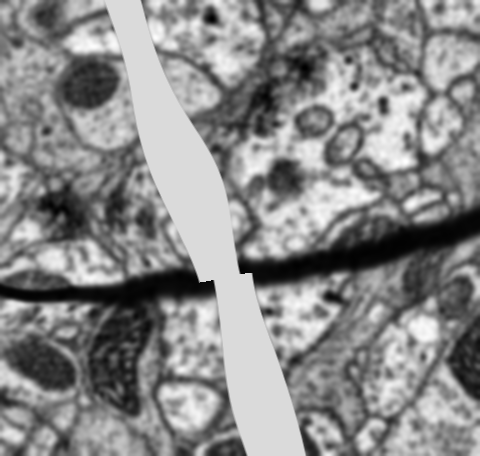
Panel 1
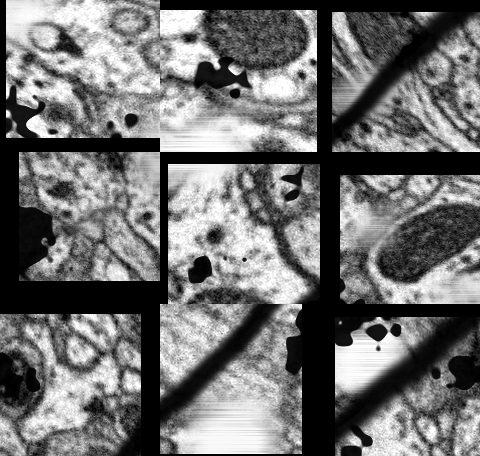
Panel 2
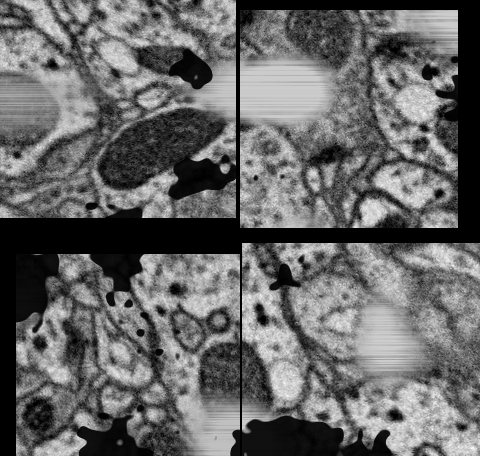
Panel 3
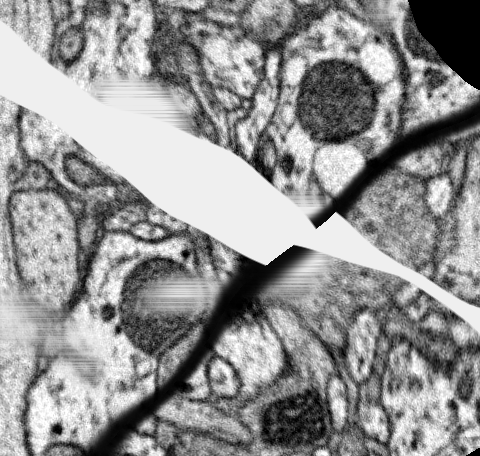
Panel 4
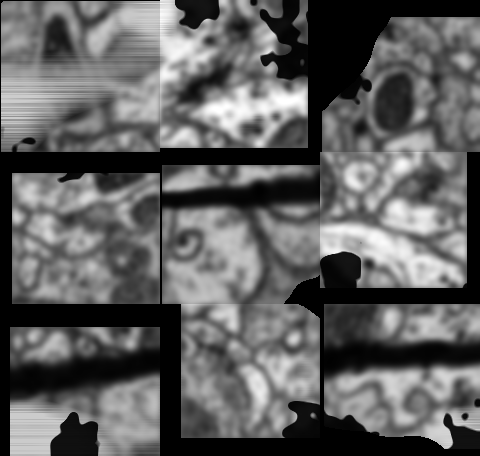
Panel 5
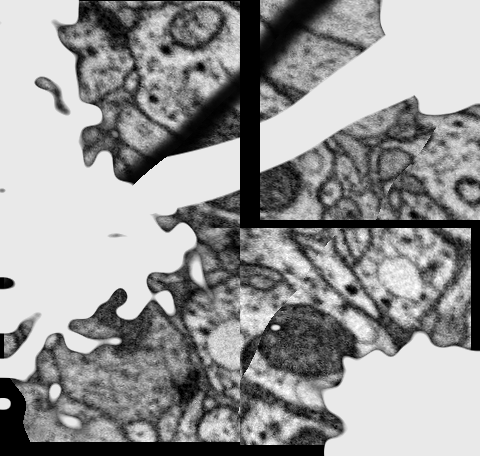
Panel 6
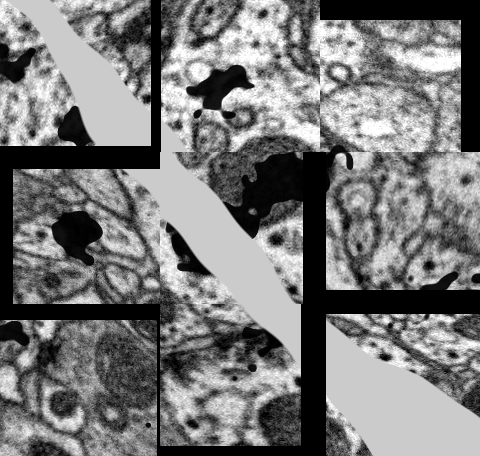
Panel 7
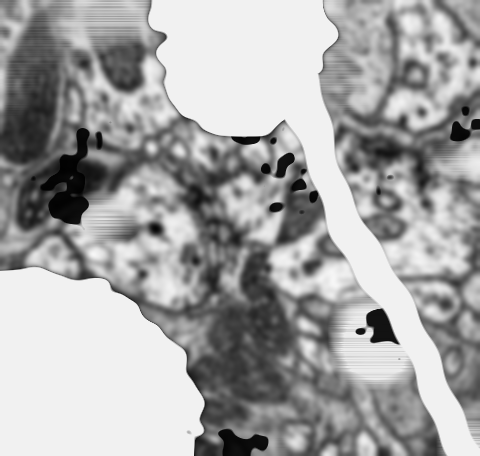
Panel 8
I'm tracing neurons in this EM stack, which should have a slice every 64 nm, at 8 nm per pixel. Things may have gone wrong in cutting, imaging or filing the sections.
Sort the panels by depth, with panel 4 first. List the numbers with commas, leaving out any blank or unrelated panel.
4, 6, 2, 3, 7, 5, 8, 1

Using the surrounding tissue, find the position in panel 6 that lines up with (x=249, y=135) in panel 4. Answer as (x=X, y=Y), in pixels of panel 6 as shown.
(x=296, y=271)

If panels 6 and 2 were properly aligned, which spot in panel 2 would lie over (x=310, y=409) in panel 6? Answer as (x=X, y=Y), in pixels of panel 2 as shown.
(x=273, y=105)

